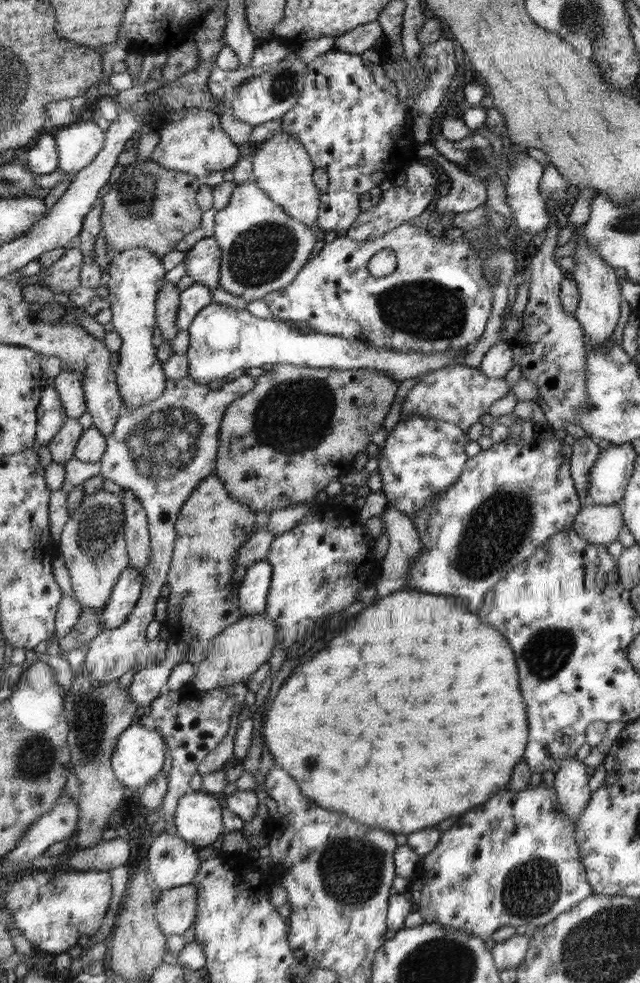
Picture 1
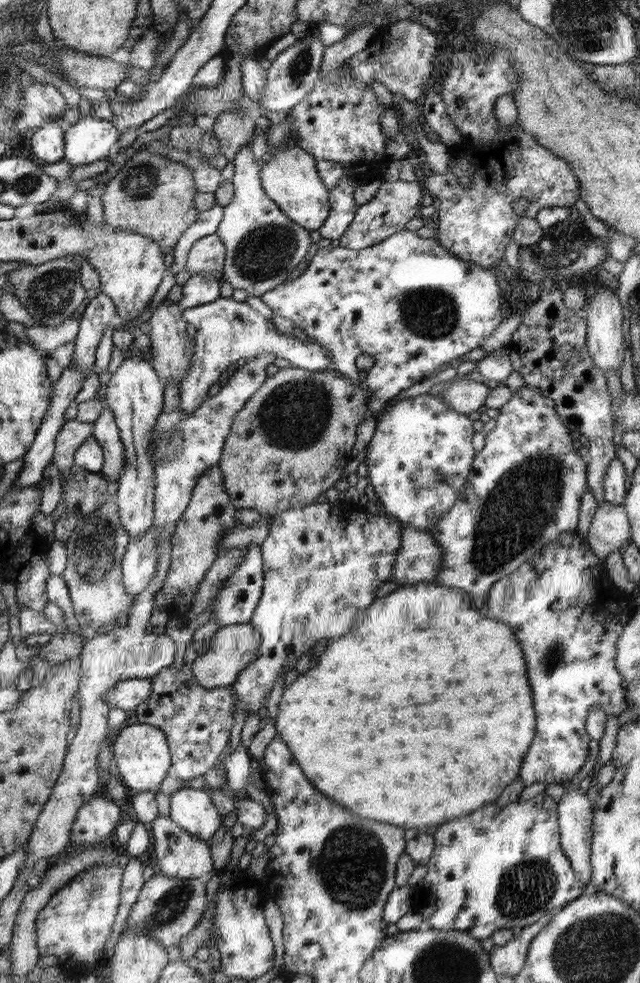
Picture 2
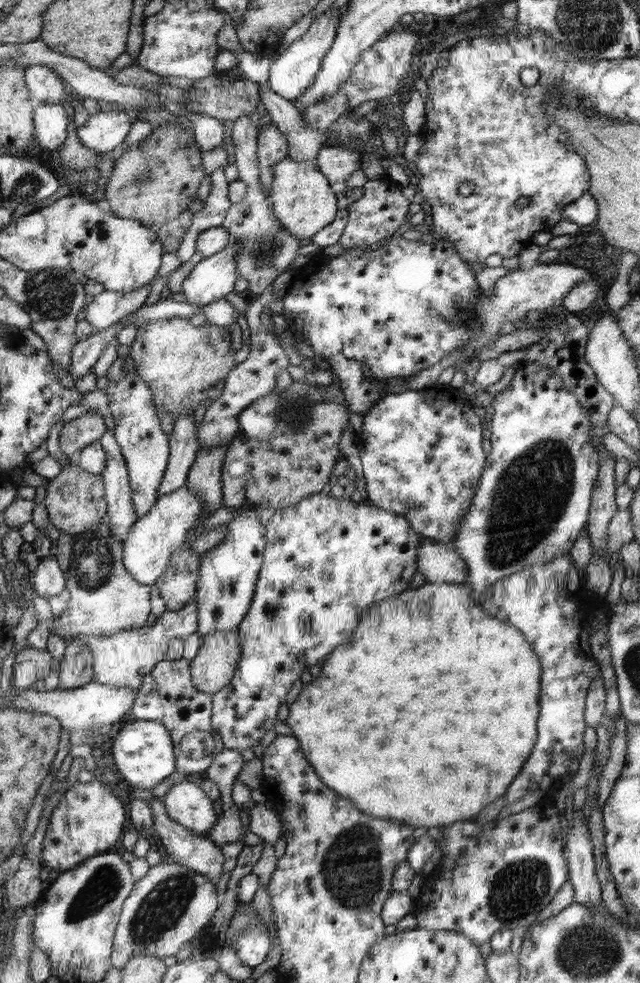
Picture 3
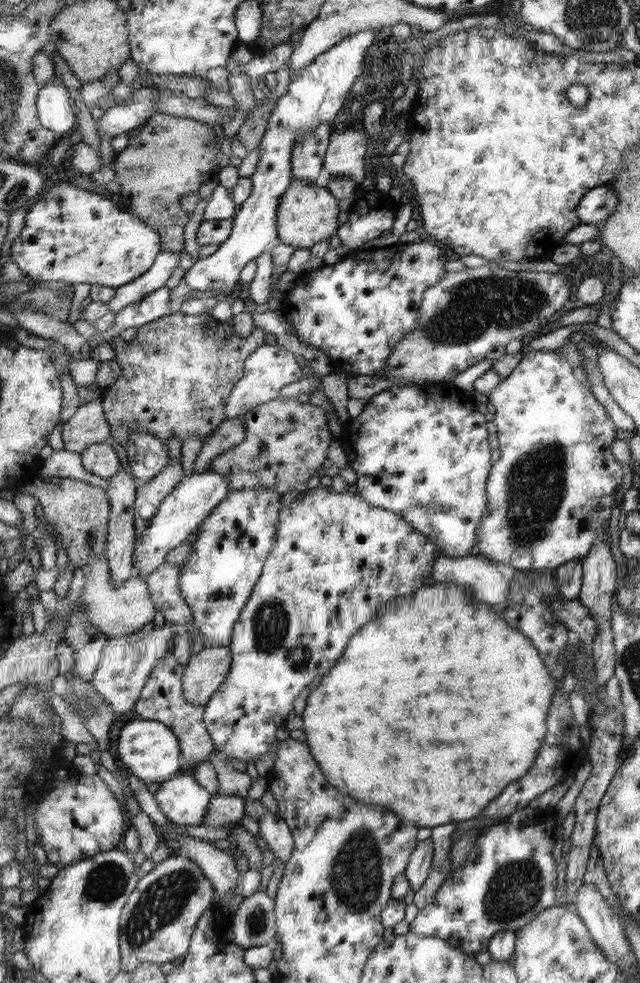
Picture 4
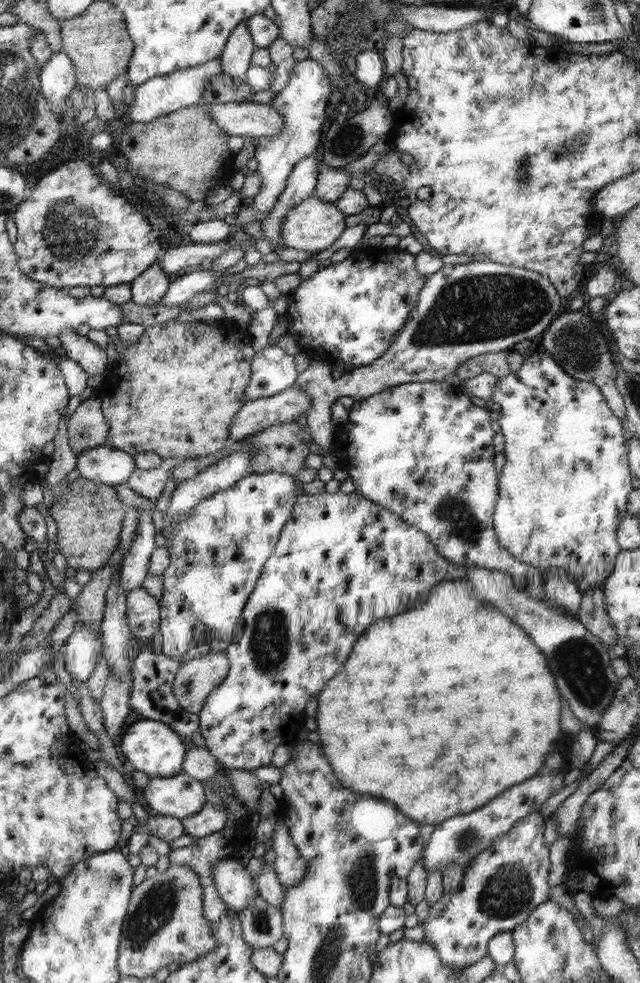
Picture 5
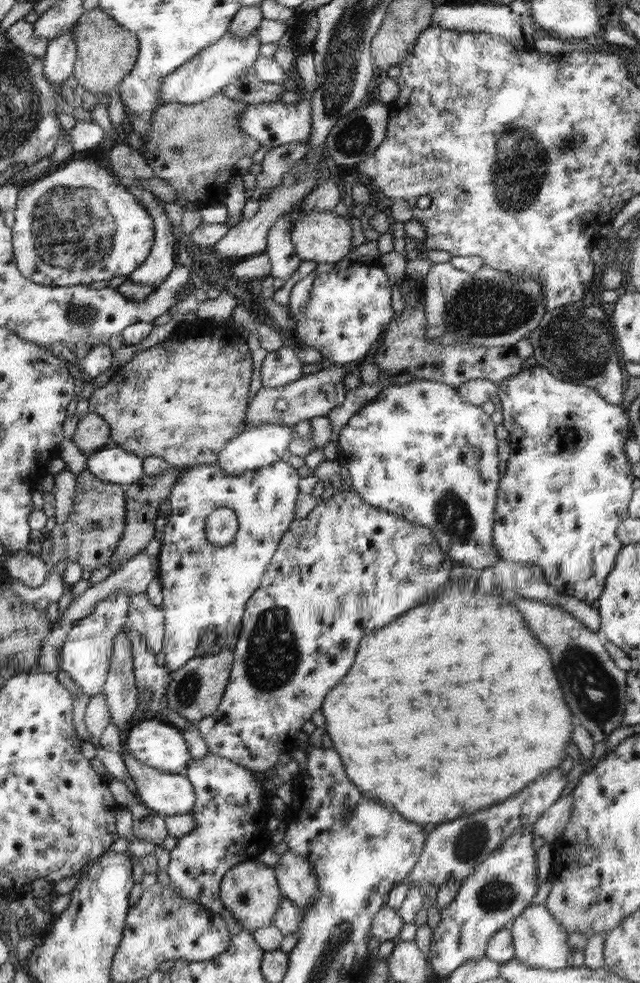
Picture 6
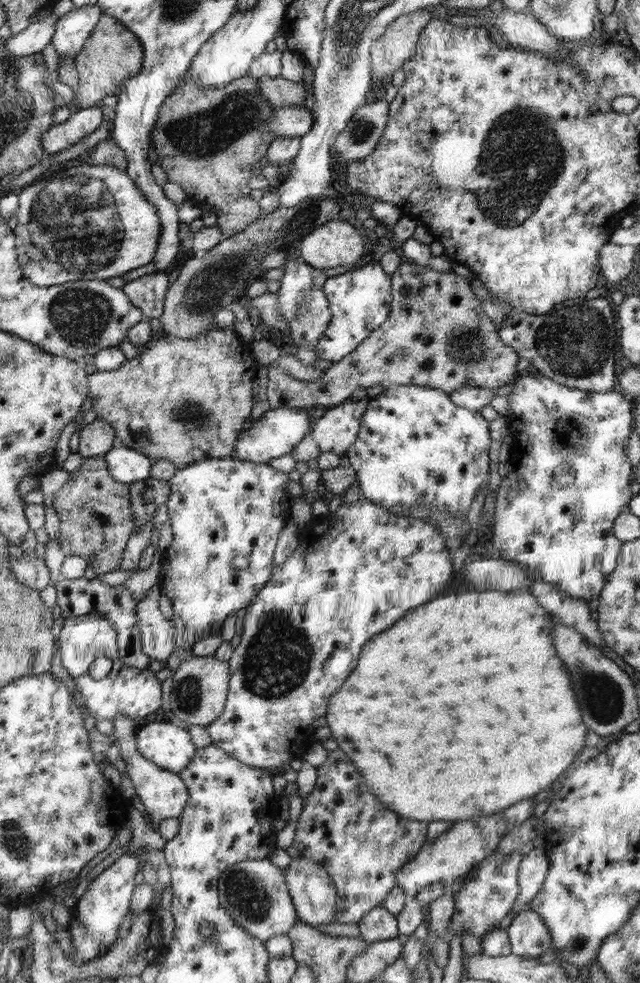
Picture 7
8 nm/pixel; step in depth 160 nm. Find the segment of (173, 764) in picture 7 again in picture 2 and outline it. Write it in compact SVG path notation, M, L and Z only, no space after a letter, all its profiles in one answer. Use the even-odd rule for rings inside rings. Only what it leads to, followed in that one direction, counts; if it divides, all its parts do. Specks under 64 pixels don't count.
M125 723L118 730L111 749L117 764L118 776L126 788L135 794L157 792L170 768L170 750L164 732L157 726L144 723Z

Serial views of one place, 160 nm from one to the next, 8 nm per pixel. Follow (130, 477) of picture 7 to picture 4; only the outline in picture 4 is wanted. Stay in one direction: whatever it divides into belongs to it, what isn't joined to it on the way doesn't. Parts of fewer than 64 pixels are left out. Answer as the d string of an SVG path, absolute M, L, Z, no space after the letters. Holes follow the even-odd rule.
M109 442L91 444L86 451L79 455L83 467L94 476L109 479L121 472L122 462Z

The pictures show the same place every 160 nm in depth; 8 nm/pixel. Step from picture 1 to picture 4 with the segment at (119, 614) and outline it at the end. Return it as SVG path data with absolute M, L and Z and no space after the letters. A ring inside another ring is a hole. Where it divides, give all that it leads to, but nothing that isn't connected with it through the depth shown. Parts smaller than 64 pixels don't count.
M216 471L203 473L193 472L174 487L171 494L163 500L159 512L151 520L151 524L140 537L136 537L134 562L138 577L144 578L152 574L156 568L166 563L166 554L176 546L189 542L200 523L210 516L210 513L222 500L228 496L229 480L226 474Z

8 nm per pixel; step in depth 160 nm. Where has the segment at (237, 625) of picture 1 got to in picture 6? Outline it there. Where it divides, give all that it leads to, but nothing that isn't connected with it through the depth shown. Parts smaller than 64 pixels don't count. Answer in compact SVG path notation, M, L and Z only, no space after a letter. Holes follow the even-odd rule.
M222 651L215 655L194 657L184 667L172 671L172 682L166 690L169 707L194 724L215 714L230 683L232 664L234 664L233 652Z

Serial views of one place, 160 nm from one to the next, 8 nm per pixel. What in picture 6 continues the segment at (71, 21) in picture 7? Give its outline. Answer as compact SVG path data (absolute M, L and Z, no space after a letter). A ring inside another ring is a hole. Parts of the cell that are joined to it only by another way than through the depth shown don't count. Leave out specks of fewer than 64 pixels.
M70 30L48 41L42 62L45 78L50 84L62 84L73 75L78 59L76 50L77 40Z

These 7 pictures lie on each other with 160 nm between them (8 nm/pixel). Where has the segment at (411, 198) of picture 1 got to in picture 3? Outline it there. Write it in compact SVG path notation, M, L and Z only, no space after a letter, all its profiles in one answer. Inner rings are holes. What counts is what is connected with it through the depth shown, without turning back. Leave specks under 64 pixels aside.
M368 179L362 190L364 191L362 198L346 209L348 222L339 240L344 249L369 248L375 242L397 234L400 226L410 218L406 217L406 214L411 202L403 196L403 188L392 179Z

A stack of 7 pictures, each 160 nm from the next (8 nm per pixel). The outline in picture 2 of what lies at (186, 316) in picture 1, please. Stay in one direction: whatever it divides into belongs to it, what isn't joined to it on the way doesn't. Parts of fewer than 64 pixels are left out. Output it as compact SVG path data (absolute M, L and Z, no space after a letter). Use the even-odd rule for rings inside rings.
M208 273L193 274L182 285L182 298L179 306L182 309L194 308L218 300L220 296L220 277Z

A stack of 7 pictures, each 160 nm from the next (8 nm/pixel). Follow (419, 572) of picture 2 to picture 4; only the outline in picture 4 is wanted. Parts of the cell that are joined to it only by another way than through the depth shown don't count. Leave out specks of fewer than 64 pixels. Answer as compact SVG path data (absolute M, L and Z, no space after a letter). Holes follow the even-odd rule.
M440 554L432 567L432 577L436 583L466 585L474 590L477 601L504 613L511 582L488 558L476 554L451 558Z

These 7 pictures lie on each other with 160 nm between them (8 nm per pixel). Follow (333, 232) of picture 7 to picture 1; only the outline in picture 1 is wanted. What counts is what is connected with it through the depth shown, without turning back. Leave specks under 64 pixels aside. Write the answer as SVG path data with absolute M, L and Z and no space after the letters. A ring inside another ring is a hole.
M280 130L274 133L268 141L264 141L260 147L256 147L251 161L253 164L251 177L257 182L259 188L277 206L287 212L288 216L308 227L315 227L320 215L320 208L322 208L320 204L322 194L316 188L315 165L304 145Z

